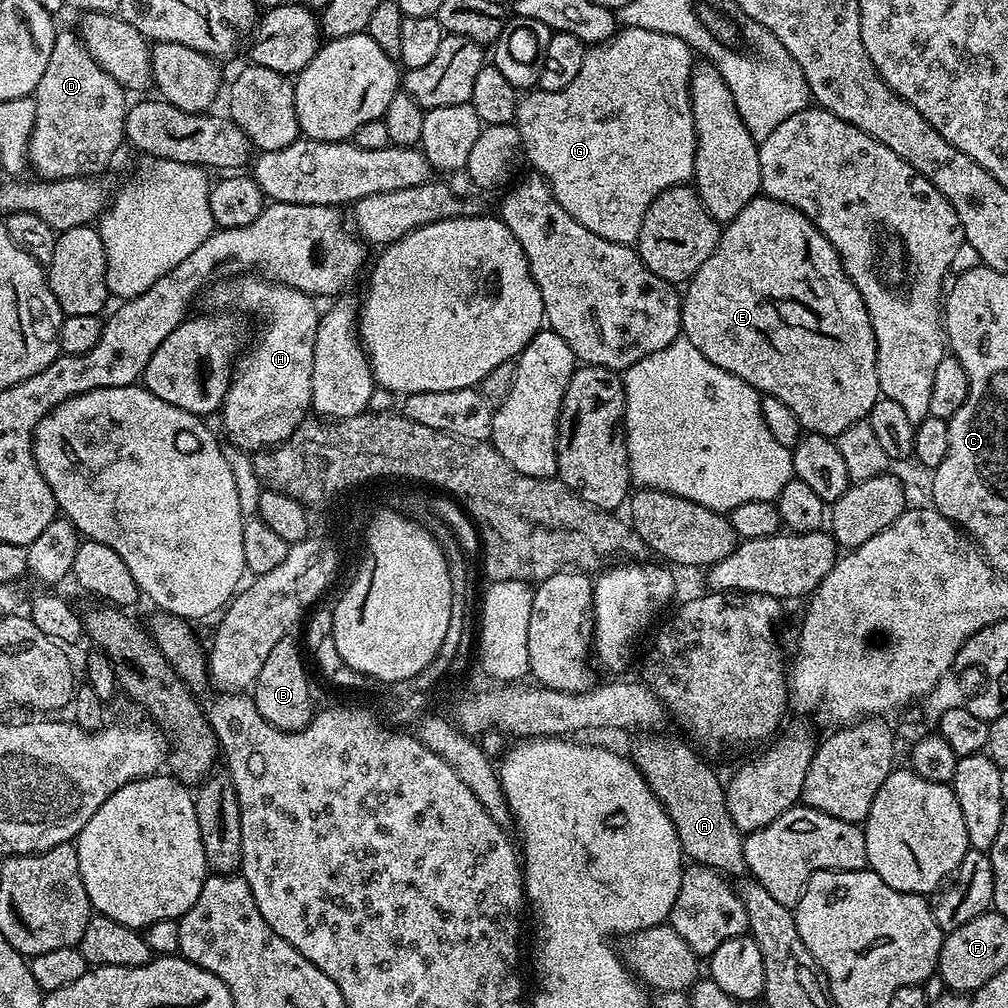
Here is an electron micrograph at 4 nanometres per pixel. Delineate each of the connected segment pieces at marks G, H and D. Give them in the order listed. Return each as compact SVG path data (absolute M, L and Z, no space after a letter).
M621 27L616 35L612 36L606 42L589 47L584 53L584 61L582 62L582 70L578 70L578 78L574 78L574 82L570 82L570 86L566 86L557 92L542 92L532 90L527 93L528 96L519 101L516 106L516 119L514 125L521 135L521 146L523 155L532 163L531 167L539 172L548 182L548 187L551 188L554 198L566 210L566 214L570 214L578 222L582 222L582 226L586 226L586 230L590 230L594 234L598 234L598 238L606 238L610 242L618 242L629 246L635 245L638 234L642 230L642 218L646 214L646 210L650 206L650 202L654 202L654 198L658 198L658 194L662 194L668 188L673 188L679 184L688 184L693 179L692 171L694 170L694 158L696 157L696 127L694 126L694 114L692 113L692 95L690 94L690 82L692 81L692 69L694 67L694 50L689 46L688 41L682 38L674 38L674 34L658 34L654 30L642 30L641 28L625 28Z
M255 274L245 275L225 288L228 289L220 296L222 303L233 304L244 312L260 312L265 320L264 333L239 359L222 405L227 439L243 452L255 454L283 444L309 415L314 346L321 313L316 312L317 301L313 297Z
M57 31L50 62L34 93L36 117L28 143L28 162L45 180L94 176L116 156L125 143L124 127L130 100L125 89L94 60L75 31Z

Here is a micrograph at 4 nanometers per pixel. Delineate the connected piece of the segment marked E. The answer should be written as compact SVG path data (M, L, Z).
M763 194L746 202L746 206L742 206L739 214L723 225L720 241L714 254L710 254L710 258L706 258L702 266L698 266L691 280L687 281L687 288L688 293L686 291L683 293L680 305L680 326L683 339L692 344L696 352L710 358L715 368L721 368L742 378L753 390L764 396L773 396L778 398L778 402L786 402L786 406L794 410L794 418L798 418L801 429L818 436L835 438L842 434L842 430L854 426L860 420L867 420L874 402L881 399L874 330L870 326L870 314L866 314L862 294L858 294L854 282L846 274L834 246L830 246L830 242L818 231L814 222L810 222L806 214L794 210L794 206L786 206Z

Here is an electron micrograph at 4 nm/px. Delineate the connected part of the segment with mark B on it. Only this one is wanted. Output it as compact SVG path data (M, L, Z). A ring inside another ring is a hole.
M295 635L282 637L274 650L270 650L256 683L250 689L254 706L258 706L258 714L266 718L283 732L301 732L309 724L314 715L312 708L312 688L308 685L308 668L304 665L304 656L296 645Z

